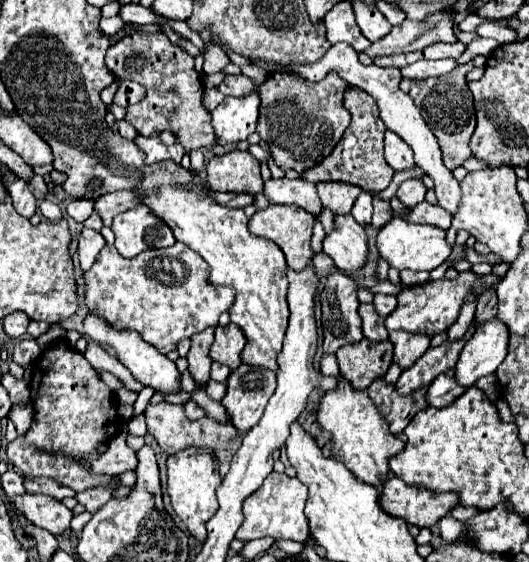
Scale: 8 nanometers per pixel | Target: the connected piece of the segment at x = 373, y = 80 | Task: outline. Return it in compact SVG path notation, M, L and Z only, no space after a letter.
M339 42L339 44L333 44L327 54L313 62L313 64L297 64L297 62L291 62L291 64L279 64L279 62L269 62L269 60L263 60L263 58L251 58L251 62L257 66L257 68L263 68L267 74L271 72L277 72L277 70L291 70L295 74L299 74L301 78L305 80L311 80L311 82L319 82L323 80L329 72L337 72L349 86L355 86L355 88L361 88L365 90L367 94L371 94L375 100L377 100L377 106L379 106L379 116L383 120L383 124L395 132L399 138L403 138L411 150L415 152L415 164L419 168L425 170L427 176L433 178L435 182L435 192L437 192L437 198L439 198L439 206L445 208L447 212L451 214L457 214L459 210L459 200L461 200L461 190L459 190L459 182L453 178L451 170L447 170L443 166L443 160L441 160L441 148L437 144L437 138L433 136L433 132L429 130L429 126L425 124L421 112L417 110L417 106L413 104L413 100L399 90L399 82L401 82L401 72L399 68L379 68L379 66L363 66L359 60L357 60L357 52L353 52L353 48L349 48L349 44L345 42Z

